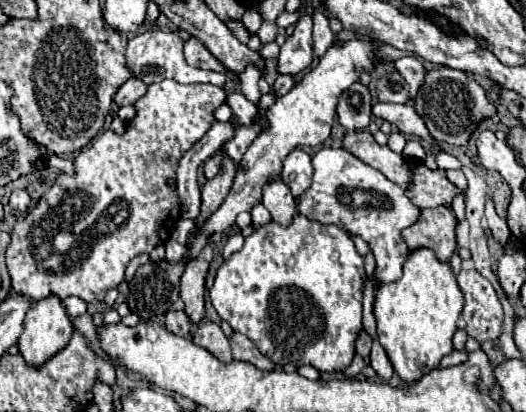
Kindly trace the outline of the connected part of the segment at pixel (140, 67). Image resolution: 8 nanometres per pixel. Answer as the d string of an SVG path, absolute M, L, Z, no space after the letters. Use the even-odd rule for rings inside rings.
M144 31L136 37L128 39L126 45L126 65L132 71L132 77L140 79L146 85L158 83L164 77L174 79L178 83L212 83L222 87L226 81L224 73L216 73L216 71L204 71L198 67L190 67L184 59L184 51L182 51L182 39L176 33L164 33L164 31Z

